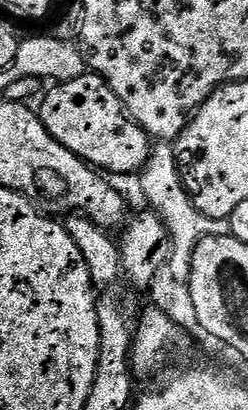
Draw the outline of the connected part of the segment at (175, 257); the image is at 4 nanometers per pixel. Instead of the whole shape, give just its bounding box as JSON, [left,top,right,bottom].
[139,142,230,286]

